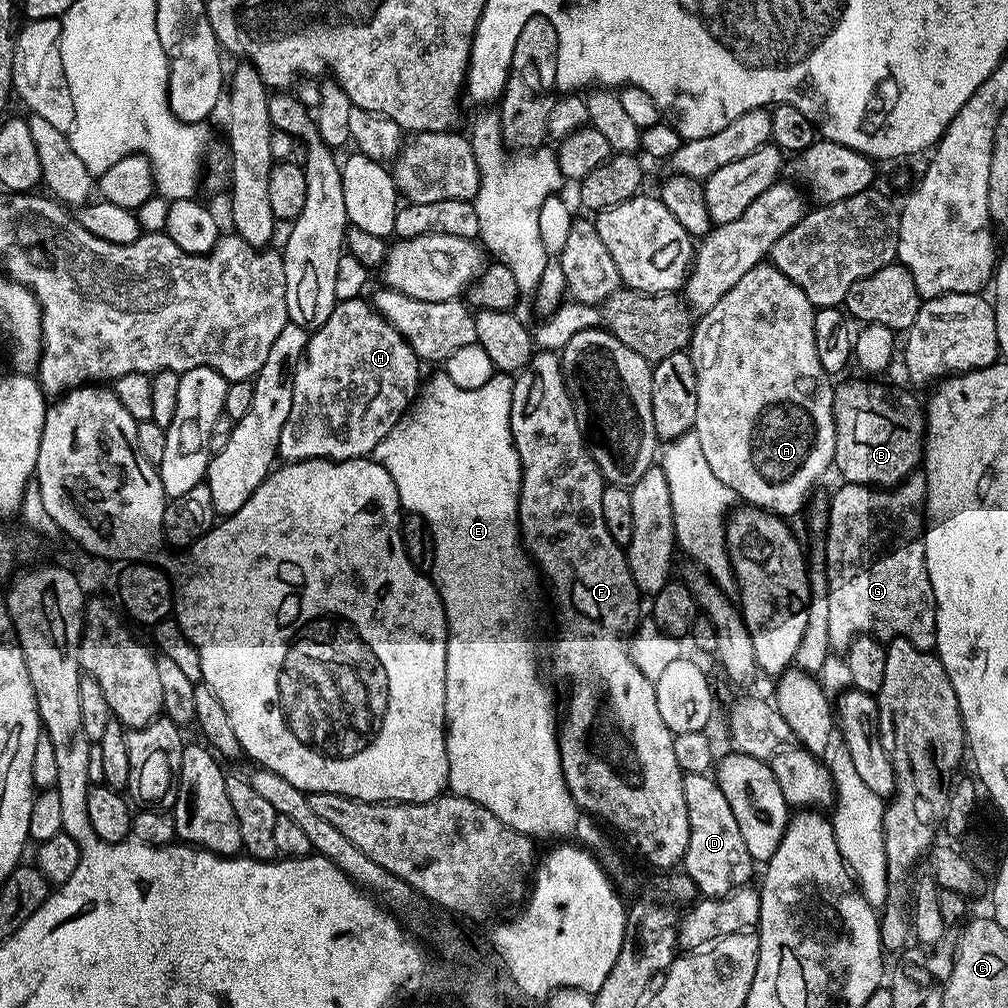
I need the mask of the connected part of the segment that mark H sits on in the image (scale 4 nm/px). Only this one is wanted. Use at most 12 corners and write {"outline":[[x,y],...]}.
{"outline":[[367,299],[339,301],[292,379],[279,459],[358,460],[422,361]]}

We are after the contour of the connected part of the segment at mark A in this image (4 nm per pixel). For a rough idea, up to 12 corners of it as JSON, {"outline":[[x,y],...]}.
{"outline":[[770,262],[695,321],[694,429],[792,518],[833,467],[816,309]]}

